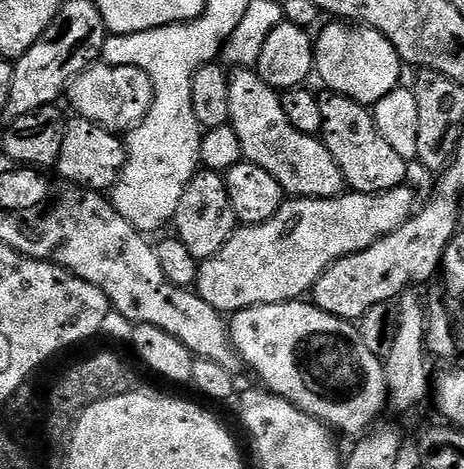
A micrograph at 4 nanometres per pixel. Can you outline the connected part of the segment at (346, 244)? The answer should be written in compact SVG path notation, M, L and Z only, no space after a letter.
M406 184L378 194L342 192L336 198L290 197L279 208L279 212L271 216L271 220L263 220L263 224L258 226L241 226L234 230L227 244L223 244L223 248L219 248L215 256L204 259L198 265L195 293L207 300L207 304L211 304L211 308L215 308L222 316L232 316L237 311L252 306L304 299L331 264L335 264L343 256L371 248L371 244L395 232L395 228L407 224L407 220L419 206L417 194L411 186Z

